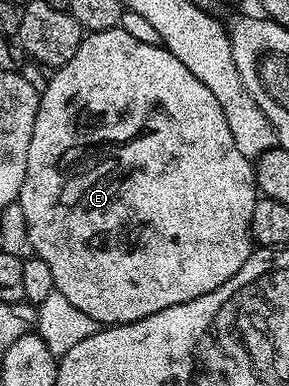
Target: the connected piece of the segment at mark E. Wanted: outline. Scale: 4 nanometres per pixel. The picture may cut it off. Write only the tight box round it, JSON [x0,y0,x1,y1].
[19,25,259,325]

